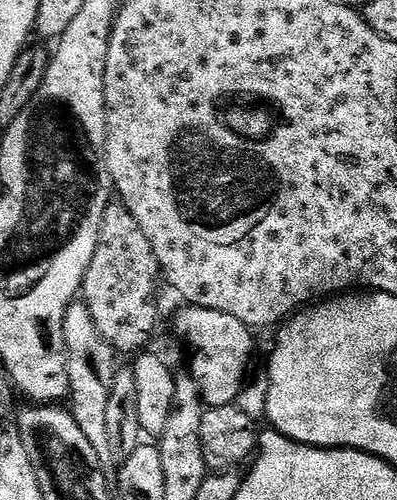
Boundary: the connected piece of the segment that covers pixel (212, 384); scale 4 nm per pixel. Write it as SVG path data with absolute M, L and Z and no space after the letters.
M180 306L175 315L175 331L191 350L189 372L200 389L204 404L208 408L229 406L243 394L247 366L251 363L252 328L246 327L237 317L221 313L217 309Z

